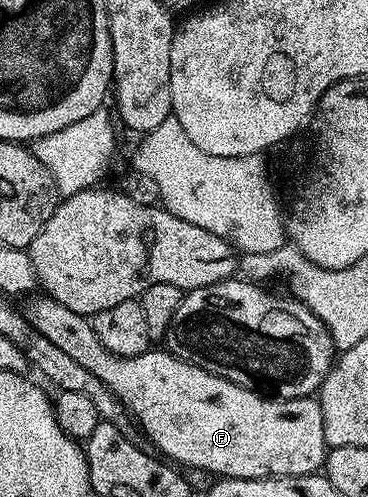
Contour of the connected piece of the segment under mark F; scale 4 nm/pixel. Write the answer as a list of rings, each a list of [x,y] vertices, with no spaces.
[[[48,295],[41,297],[25,309],[30,326],[90,374],[97,376],[124,410],[135,416],[144,435],[160,449],[158,452],[168,462],[179,467],[188,465],[191,469],[204,469],[207,473],[216,473],[214,476],[219,479],[236,477],[238,481],[255,481],[258,477],[310,477],[324,468],[329,446],[318,400],[311,397],[272,399],[253,389],[243,389],[237,383],[229,383],[158,347],[152,347],[136,357],[118,357],[106,349],[101,339],[97,339],[88,318],[77,311],[69,311],[69,307],[57,303]]]

